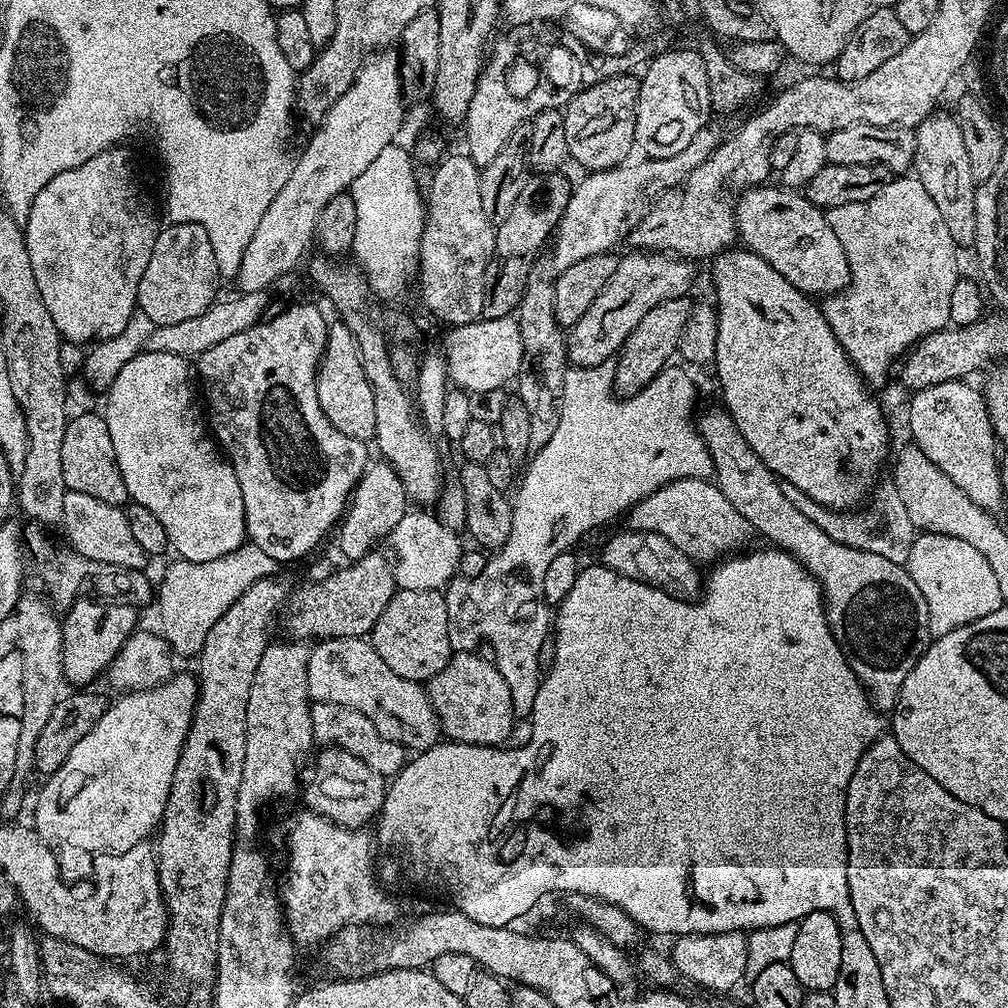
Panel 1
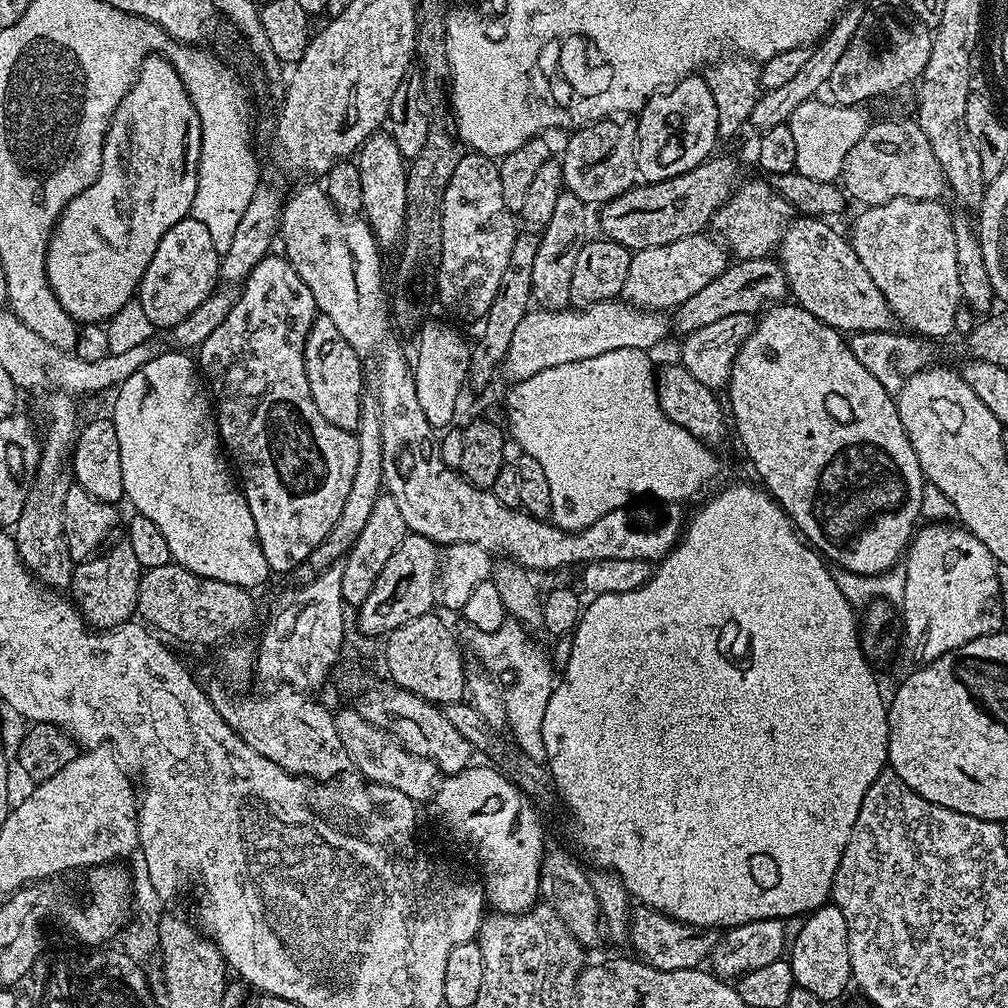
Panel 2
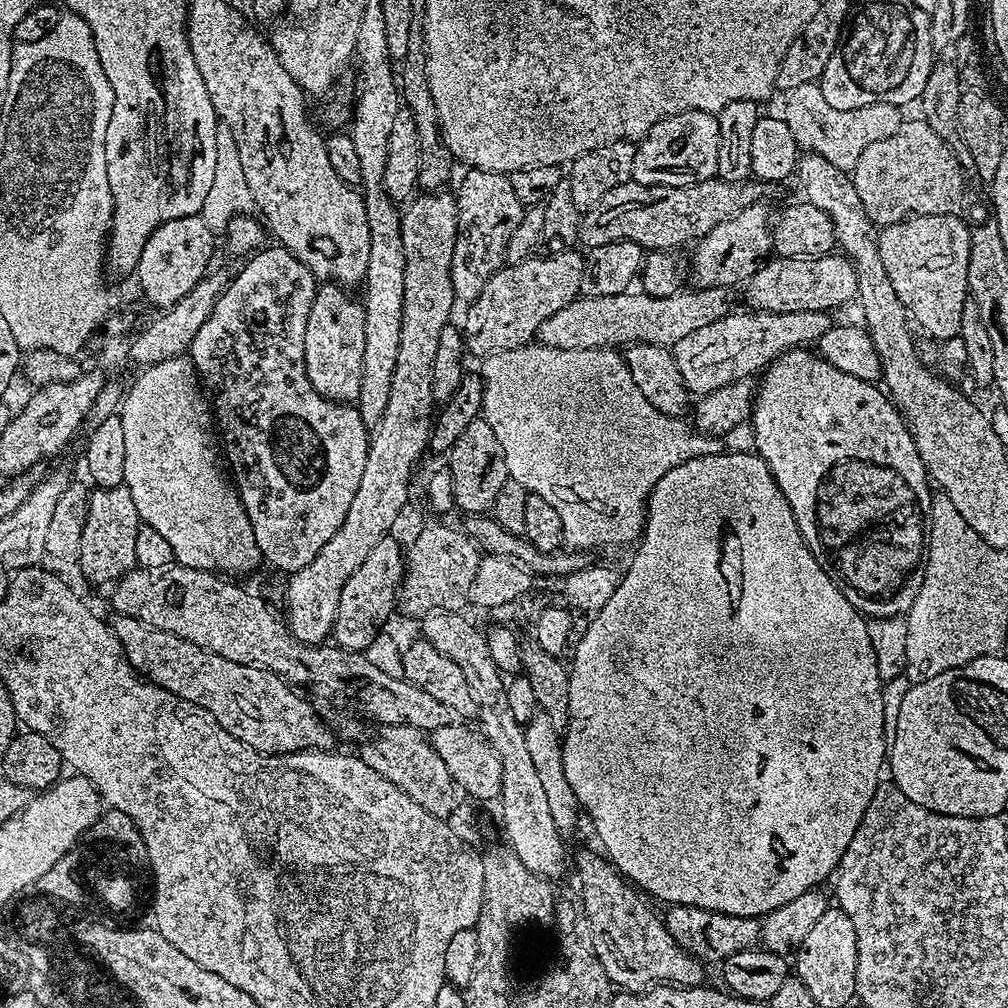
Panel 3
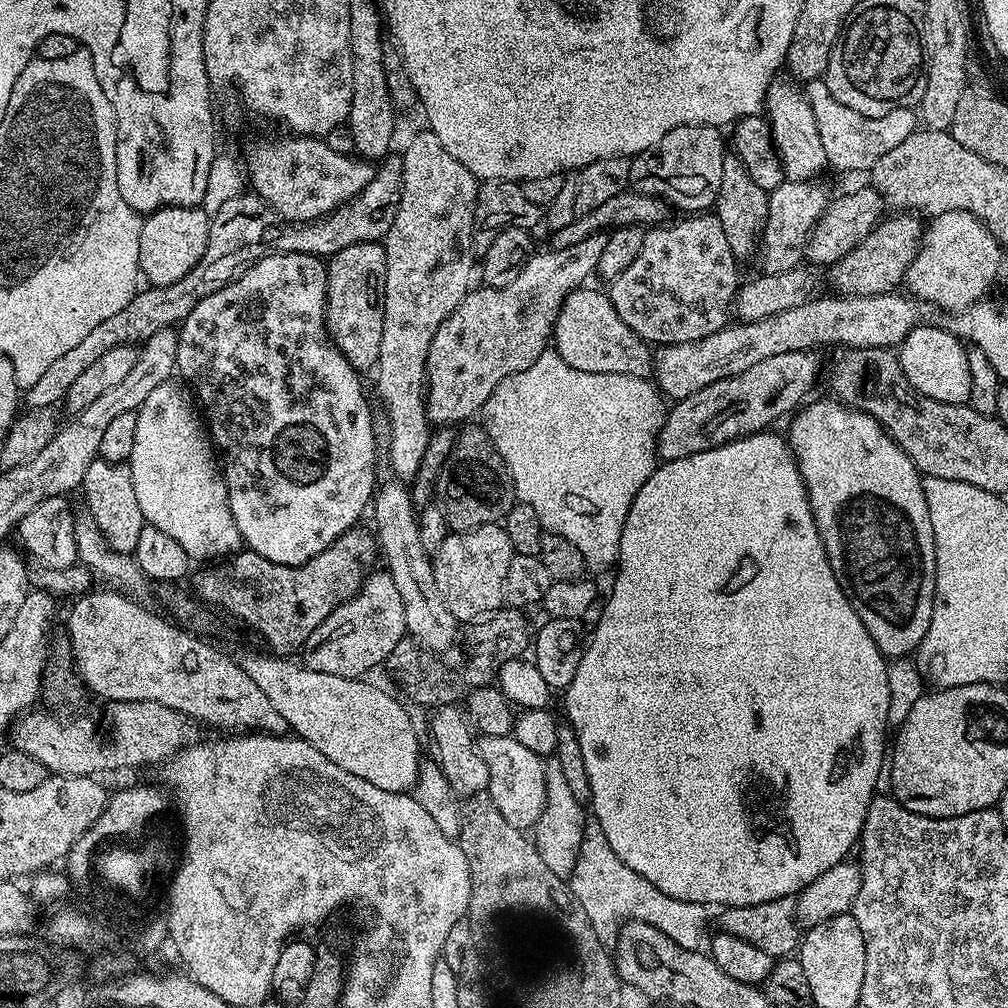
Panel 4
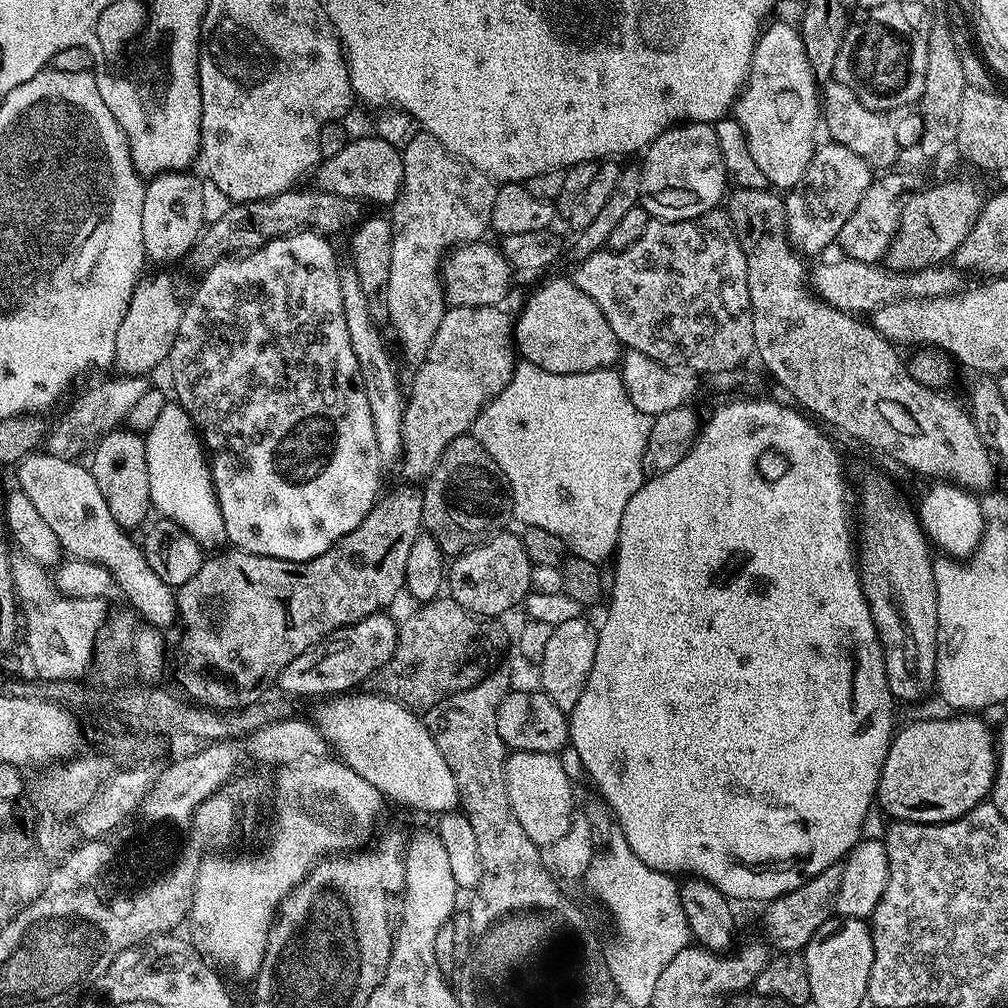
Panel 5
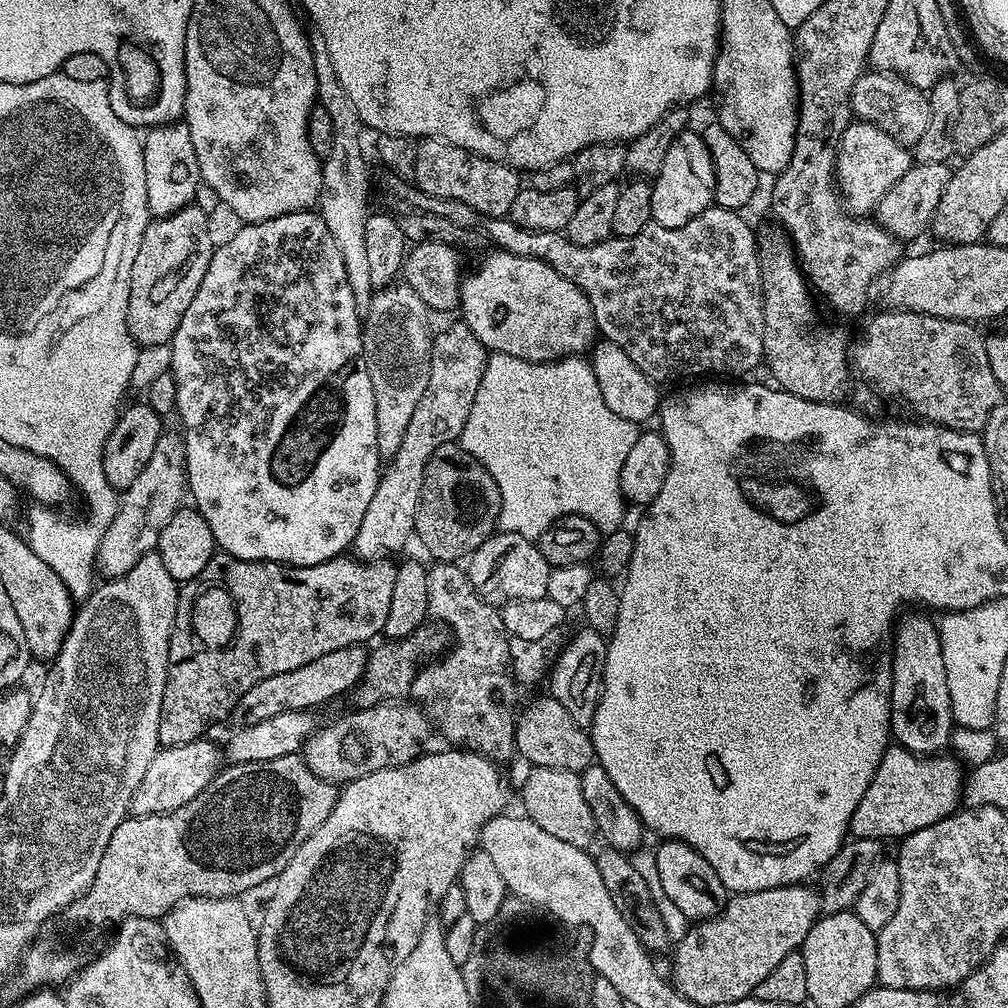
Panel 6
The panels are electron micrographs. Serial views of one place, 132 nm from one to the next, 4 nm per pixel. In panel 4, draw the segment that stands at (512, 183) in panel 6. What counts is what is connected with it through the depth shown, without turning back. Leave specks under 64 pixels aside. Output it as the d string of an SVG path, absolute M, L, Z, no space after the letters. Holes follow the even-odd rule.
M423 130L408 145L402 149L402 190L401 201L398 202L397 213L394 214L394 222L390 225L390 230L382 243L384 245L384 253L386 254L386 282L383 286L384 294L384 317L382 318L382 350L378 354L378 362L374 369L376 375L376 392L380 395L380 400L384 403L384 416L388 419L388 452L396 459L396 468L400 472L411 473L414 468L414 461L419 462L422 454L426 451L428 437L430 435L430 421L428 411L424 405L424 393L426 391L426 358L430 354L430 342L434 342L434 334L438 334L438 326L442 326L442 322L446 322L446 318L450 318L450 314L458 306L458 302L462 302L462 298L470 290L470 285L474 280L474 264L472 268L472 232L476 228L476 189L478 181L474 174L470 174L470 170L466 170L466 166L462 166L462 162L458 162L458 158L454 158L444 149L442 142L438 142L438 134L434 134L431 130Z

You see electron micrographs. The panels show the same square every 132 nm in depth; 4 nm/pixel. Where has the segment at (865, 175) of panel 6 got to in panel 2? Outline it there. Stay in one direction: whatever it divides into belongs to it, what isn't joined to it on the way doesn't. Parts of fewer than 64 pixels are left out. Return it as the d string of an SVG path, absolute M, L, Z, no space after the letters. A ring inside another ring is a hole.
M706 235L688 236L670 245L633 251L623 299L634 308L646 308L650 312L664 314L686 302L686 298L694 298L694 294L698 294L698 290L704 286L710 286L714 278L723 274L730 260L721 241Z

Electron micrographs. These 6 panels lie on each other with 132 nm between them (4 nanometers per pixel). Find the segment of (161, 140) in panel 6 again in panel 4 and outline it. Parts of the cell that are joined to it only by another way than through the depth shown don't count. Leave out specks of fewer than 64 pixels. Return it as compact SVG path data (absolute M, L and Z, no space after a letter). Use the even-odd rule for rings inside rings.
M203 207L159 208L143 217L138 238L138 262L149 285L168 287L189 274L207 248L209 213Z

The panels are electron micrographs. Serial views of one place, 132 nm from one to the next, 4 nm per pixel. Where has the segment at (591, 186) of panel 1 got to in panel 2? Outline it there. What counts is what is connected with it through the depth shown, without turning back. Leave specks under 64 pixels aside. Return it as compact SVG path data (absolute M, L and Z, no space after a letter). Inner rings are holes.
M860 2L853 3L852 7L845 10L840 19L832 25L827 35L811 49L805 68L790 82L786 82L786 86L782 86L782 90L770 90L761 95L759 102L754 106L754 114L750 121L750 128L753 128L756 134L774 130L774 126L779 124L789 123L794 110L798 110L798 106L802 106L802 102L819 97L820 91L825 91L830 74L834 74L834 66L838 66L838 58L842 58L842 54L846 54L846 46L850 46L858 26L864 22L865 15L866 8L863 8Z

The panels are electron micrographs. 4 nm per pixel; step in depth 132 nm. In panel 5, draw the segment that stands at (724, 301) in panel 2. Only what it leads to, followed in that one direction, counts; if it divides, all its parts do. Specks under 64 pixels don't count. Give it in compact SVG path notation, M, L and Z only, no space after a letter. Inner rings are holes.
M944 180L933 188L926 188L911 193L904 202L900 225L896 231L896 237L888 247L886 257L887 267L893 272L917 272L922 268L940 266L951 261L958 246L966 242L970 230L976 225L976 219L986 199L985 193L980 193L979 186L972 180Z

